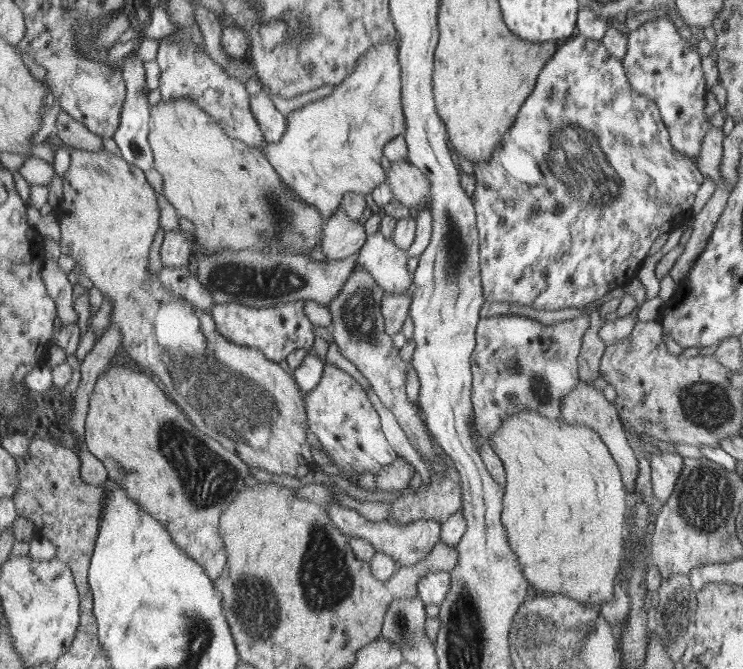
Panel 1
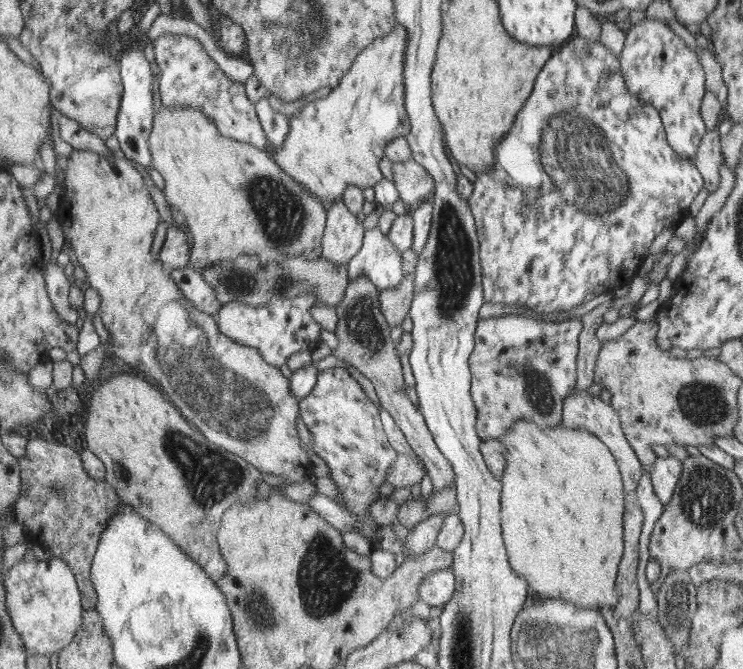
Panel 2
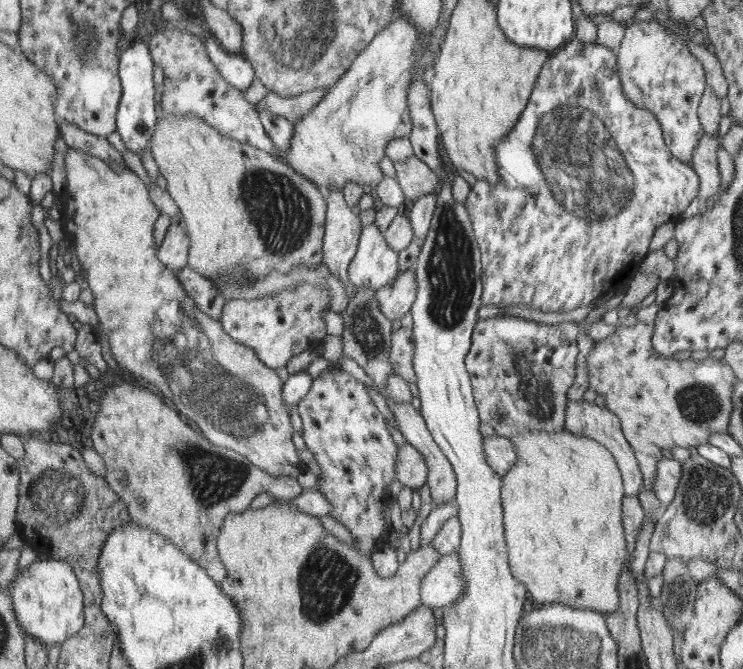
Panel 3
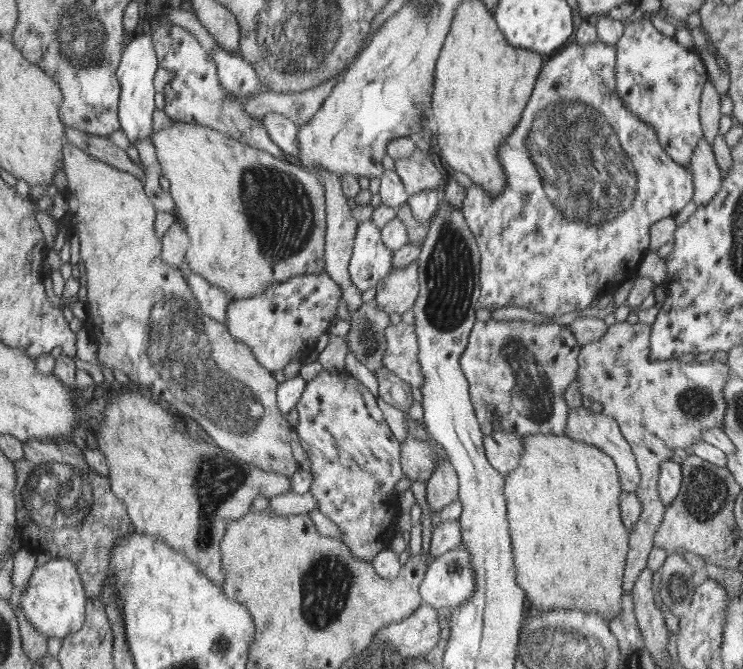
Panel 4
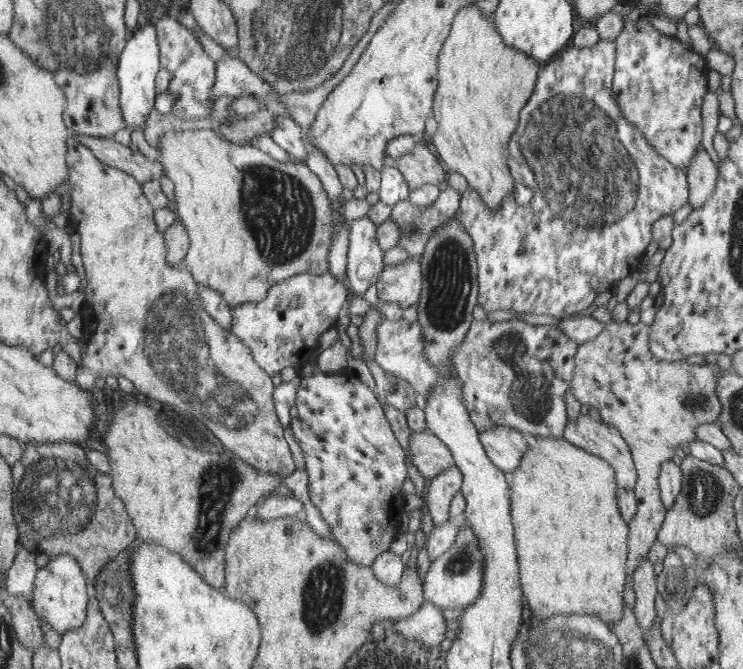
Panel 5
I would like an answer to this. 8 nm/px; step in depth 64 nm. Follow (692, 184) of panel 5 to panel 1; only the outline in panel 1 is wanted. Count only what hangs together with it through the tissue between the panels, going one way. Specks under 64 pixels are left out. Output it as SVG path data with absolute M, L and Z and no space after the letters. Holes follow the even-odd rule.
M711 127L703 136L697 156L693 159L703 178L709 178L715 184L720 180L719 163L722 157L723 132Z

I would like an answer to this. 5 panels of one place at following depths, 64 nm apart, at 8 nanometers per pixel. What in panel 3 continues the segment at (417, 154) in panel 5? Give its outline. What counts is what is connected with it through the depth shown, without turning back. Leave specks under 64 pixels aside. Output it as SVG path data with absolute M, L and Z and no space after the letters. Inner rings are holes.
M413 154L404 160L392 161L392 166L394 179L403 193L406 205L418 196L431 193L437 186L436 173Z

